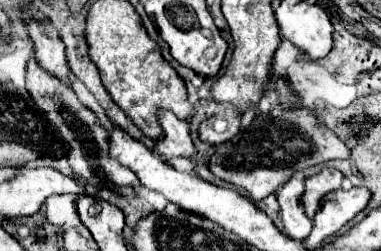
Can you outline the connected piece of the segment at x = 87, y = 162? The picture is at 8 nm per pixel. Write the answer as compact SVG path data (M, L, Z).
M30 58L28 62L28 74L26 74L26 88L34 100L34 104L46 112L48 120L58 128L60 136L68 142L70 154L68 154L68 162L70 166L76 170L76 174L80 174L82 178L90 180L100 192L100 198L116 204L118 200L118 192L112 190L112 186L122 186L122 188L132 188L136 184L140 184L136 180L136 174L130 172L130 168L124 168L120 162L116 162L110 154L108 154L108 132L102 126L102 122L98 120L98 116L88 110L74 94L74 90L66 84L60 84L60 80L56 80L54 76L50 76L48 72L40 72L42 68L36 64L34 58Z

